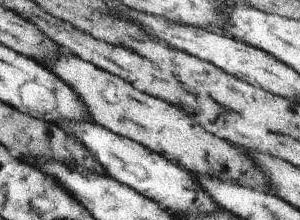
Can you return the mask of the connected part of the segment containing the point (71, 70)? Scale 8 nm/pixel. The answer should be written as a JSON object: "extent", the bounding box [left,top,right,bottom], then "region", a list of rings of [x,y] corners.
{"extent":[41,48,269,193],"region":[[[59,48],[57,56],[44,60],[41,65],[51,70],[73,90],[92,123],[139,143],[189,174],[217,177],[219,181],[234,182],[251,189],[259,189],[263,193],[269,192],[265,175],[241,149],[207,132],[202,123],[194,122],[192,116],[177,106],[170,105],[161,98],[149,97],[128,81],[96,68],[65,49]]]}

